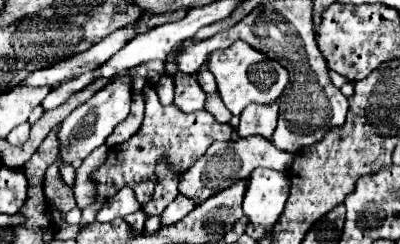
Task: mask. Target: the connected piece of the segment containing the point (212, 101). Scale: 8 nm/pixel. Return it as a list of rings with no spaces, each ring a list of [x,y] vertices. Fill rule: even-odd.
[[[208,94],[208,96],[206,96],[206,106],[204,106],[204,110],[210,112],[210,114],[212,114],[218,122],[222,122],[222,124],[230,122],[230,118],[232,118],[230,110],[226,110],[224,102],[220,102],[220,96],[218,96],[218,94]]]

